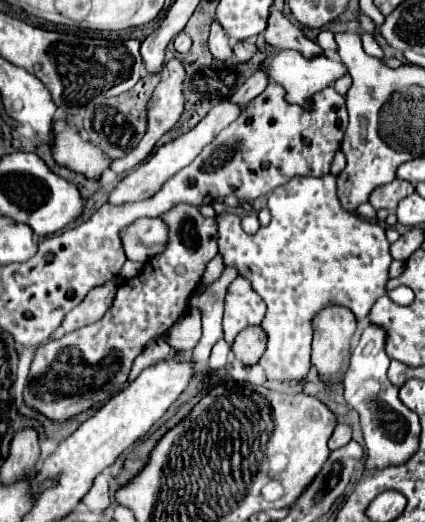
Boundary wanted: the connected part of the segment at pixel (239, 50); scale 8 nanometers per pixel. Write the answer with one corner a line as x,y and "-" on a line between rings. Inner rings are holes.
247,38
247,40
243,40
243,42
235,42
235,44
233,44
233,54
235,54
235,58
237,58
239,62
247,62
255,52
257,52
257,48
255,48
255,38

